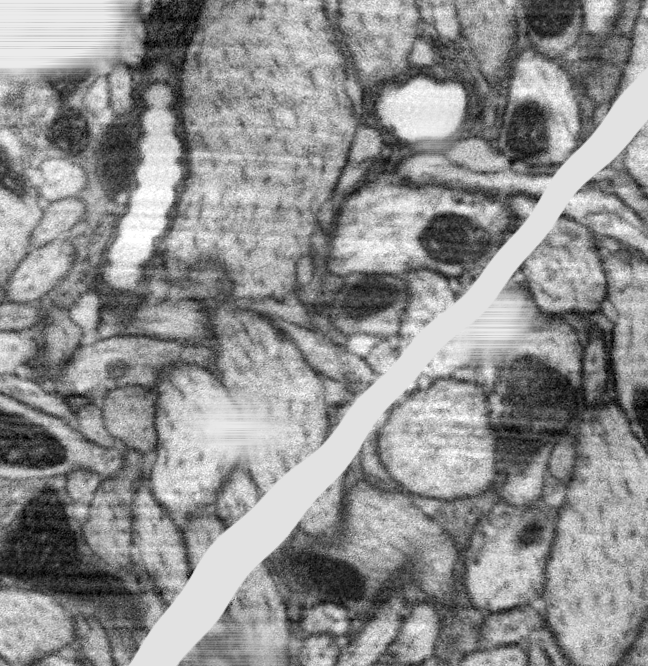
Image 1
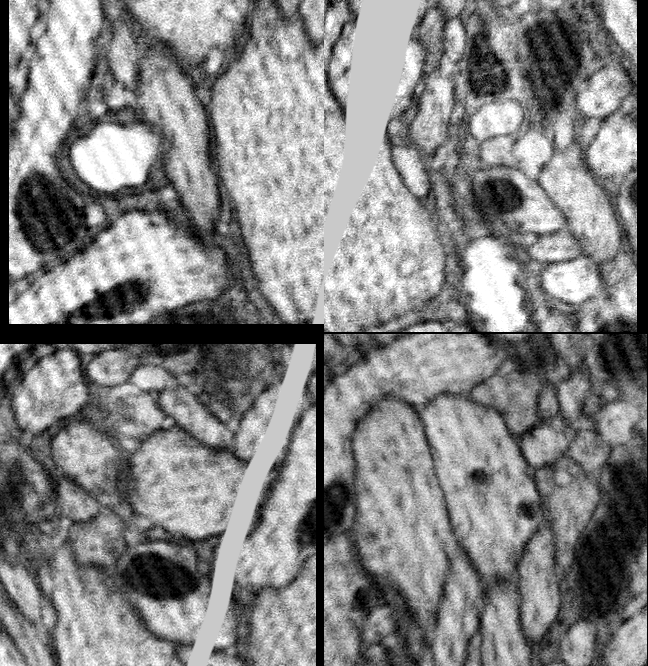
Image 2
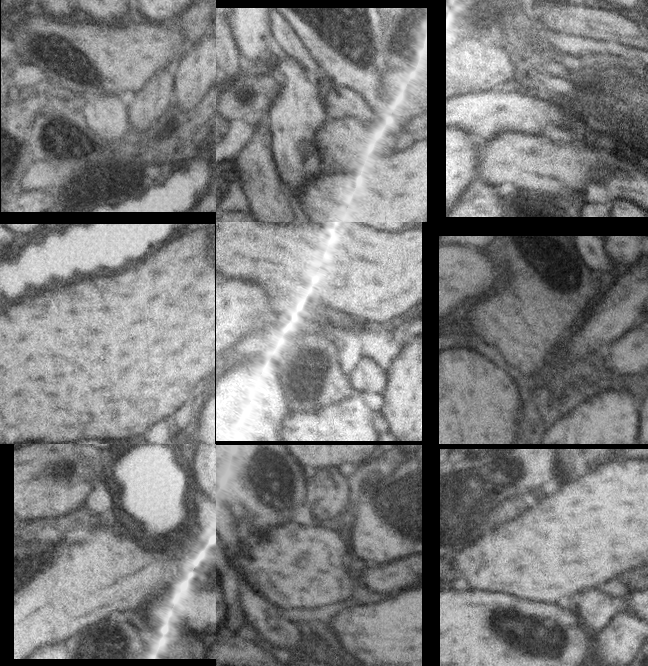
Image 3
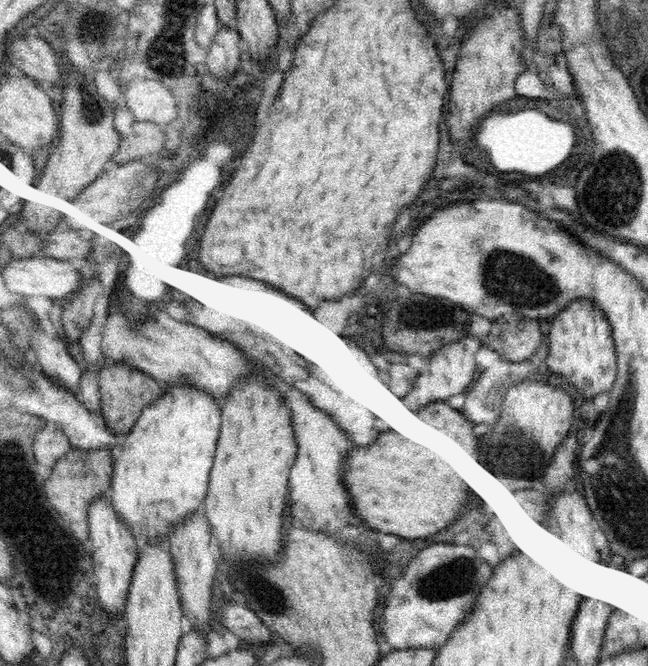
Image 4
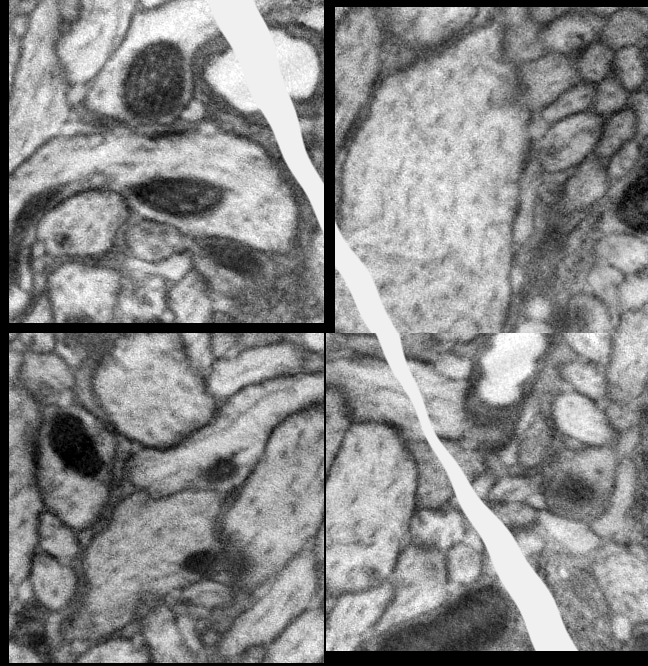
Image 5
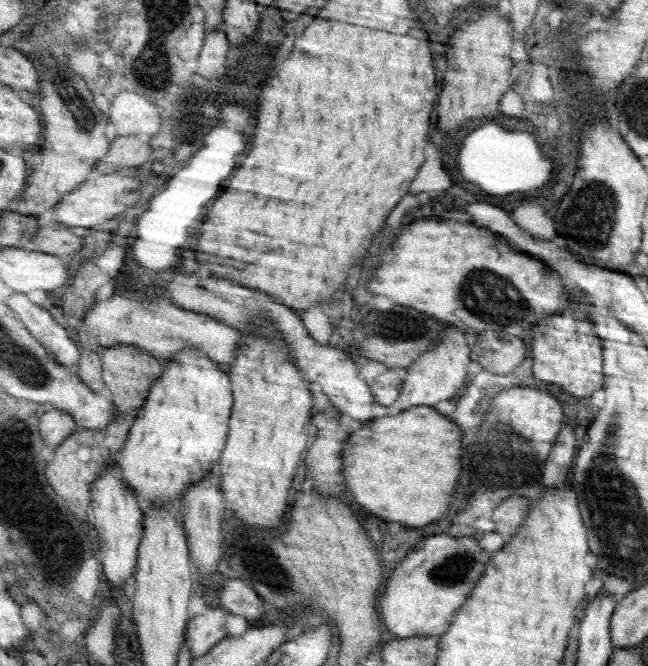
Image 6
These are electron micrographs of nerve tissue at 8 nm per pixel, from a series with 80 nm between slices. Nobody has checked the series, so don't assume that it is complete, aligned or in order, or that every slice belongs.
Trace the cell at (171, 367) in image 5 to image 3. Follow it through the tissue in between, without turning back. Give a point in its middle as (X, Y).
(458, 404)

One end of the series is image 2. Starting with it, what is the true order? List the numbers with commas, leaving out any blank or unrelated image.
2, 5, 4, 6, 1, 3

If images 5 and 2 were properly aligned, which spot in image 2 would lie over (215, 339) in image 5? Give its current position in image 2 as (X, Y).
(222, 406)

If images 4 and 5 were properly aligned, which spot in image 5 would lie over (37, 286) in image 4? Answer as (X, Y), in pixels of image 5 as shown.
(596, 436)

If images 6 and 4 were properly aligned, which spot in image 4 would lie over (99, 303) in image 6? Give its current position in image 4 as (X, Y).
(96, 307)

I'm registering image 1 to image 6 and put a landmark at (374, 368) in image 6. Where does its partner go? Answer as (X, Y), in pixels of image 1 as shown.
(372, 342)

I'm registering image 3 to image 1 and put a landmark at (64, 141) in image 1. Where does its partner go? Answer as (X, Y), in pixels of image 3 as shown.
(70, 139)

